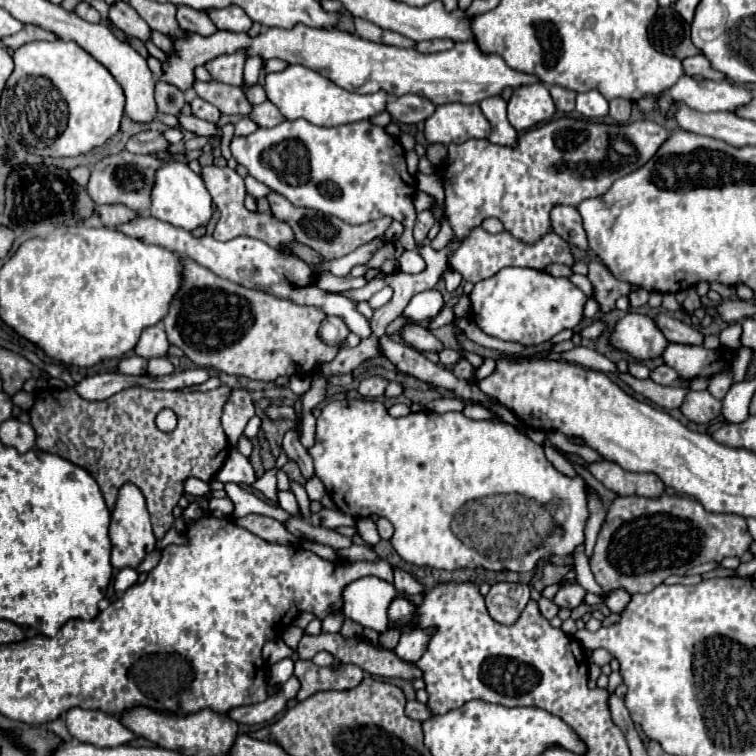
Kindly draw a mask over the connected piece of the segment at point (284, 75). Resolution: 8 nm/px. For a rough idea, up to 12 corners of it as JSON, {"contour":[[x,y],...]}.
{"contour":[[313,69],[267,73],[285,119],[337,127],[385,111],[387,93],[359,95]]}

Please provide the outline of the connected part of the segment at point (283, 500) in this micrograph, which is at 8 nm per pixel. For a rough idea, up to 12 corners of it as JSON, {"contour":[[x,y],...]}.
{"contour":[[279,491],[279,505],[293,517],[301,517],[291,491]]}

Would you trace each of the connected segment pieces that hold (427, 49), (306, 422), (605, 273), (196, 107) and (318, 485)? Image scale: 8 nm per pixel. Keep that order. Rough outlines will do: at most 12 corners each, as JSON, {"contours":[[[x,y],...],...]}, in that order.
{"contours":[[[433,39],[417,43],[421,53],[453,49],[451,39]],[[315,419],[301,421],[301,443],[305,449],[315,445]],[[597,261],[587,275],[601,311],[611,311],[631,285],[617,279]],[[195,97],[191,111],[195,117],[217,123],[221,117],[215,105]],[[319,477],[307,479],[305,489],[311,501],[325,495]]]}

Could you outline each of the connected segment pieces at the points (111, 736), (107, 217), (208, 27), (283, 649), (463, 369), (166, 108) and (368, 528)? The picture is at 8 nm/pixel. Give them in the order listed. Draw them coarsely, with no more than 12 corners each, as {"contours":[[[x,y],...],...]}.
{"contours":[[[69,709],[75,739],[117,747],[135,737],[117,717],[99,709]],[[99,205],[99,221],[119,227],[139,217],[125,205]],[[177,7],[177,23],[187,33],[211,35],[217,27],[207,13]],[[281,639],[269,641],[263,657],[273,665],[291,657],[295,649]],[[463,358],[453,367],[453,373],[470,383],[474,367]],[[163,81],[155,85],[157,109],[179,115],[183,91]],[[359,519],[357,531],[367,545],[381,541],[373,519]]]}

